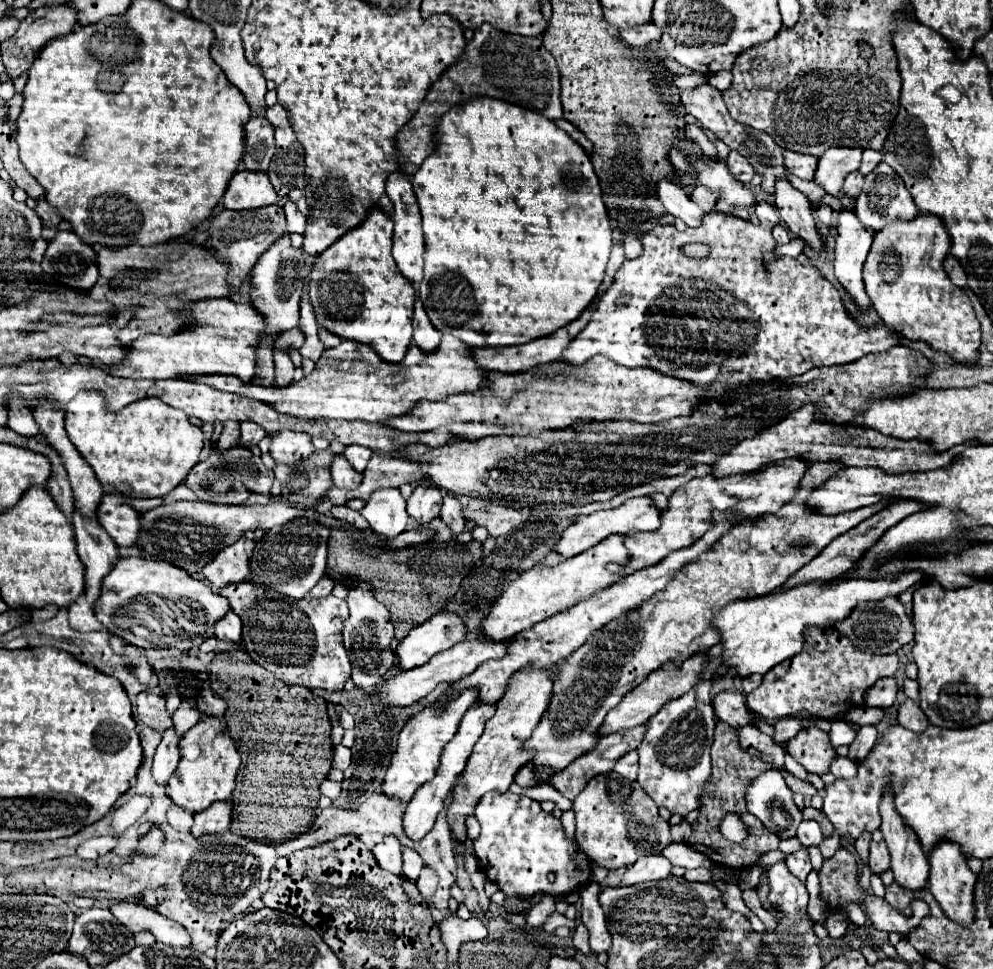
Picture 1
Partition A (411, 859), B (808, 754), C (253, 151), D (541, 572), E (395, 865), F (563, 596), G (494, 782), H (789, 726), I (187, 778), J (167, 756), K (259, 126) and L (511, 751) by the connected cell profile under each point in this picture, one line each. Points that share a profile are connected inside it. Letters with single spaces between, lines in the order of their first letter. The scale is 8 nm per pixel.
A
B
C K
D F
E
G L
H
I
J

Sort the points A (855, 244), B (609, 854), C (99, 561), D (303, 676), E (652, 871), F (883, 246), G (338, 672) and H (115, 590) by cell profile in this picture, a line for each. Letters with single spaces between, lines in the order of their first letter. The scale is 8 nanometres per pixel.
A
B
C
D G
E
F
H

